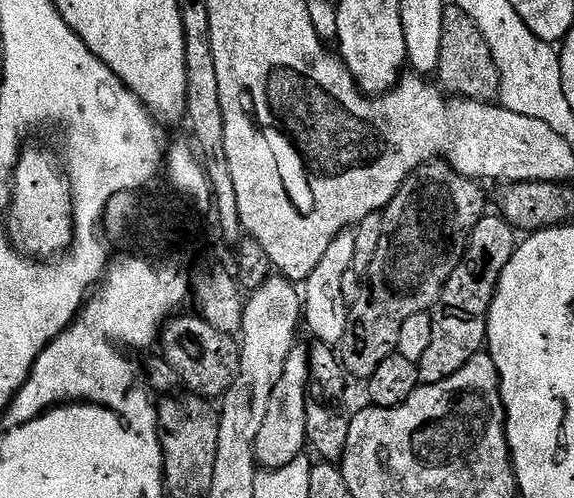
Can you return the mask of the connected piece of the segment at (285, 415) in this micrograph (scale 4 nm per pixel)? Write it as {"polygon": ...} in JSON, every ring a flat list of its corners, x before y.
{"polygon":[[298,344,291,348,291,356,287,356,283,376,279,376,279,384,275,384,275,392,271,392,271,404,267,408,267,417,263,420,263,428,259,428,255,453,257,453,257,465,261,470,287,468,291,460,300,458,306,453,308,383,309,346]]}

